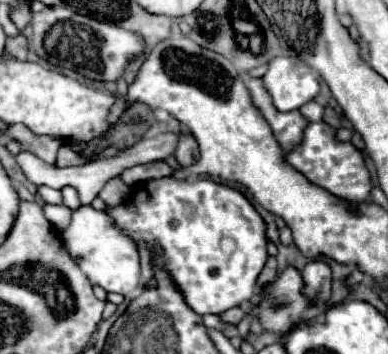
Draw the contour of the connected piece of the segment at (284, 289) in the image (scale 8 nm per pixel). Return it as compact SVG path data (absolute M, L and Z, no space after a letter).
M286 268L272 284L264 288L260 304L254 308L254 316L262 330L288 332L300 322L310 308L310 302L302 296L302 278L296 268Z

